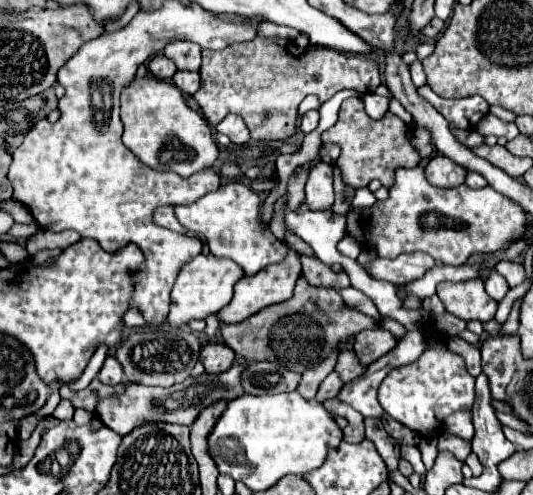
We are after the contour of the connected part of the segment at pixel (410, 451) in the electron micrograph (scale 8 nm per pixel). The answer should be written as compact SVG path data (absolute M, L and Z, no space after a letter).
M402 445L401 457L408 460L413 467L413 470L420 475L425 474L426 468L421 459L421 453L415 445Z

